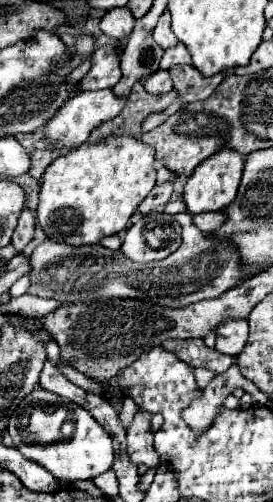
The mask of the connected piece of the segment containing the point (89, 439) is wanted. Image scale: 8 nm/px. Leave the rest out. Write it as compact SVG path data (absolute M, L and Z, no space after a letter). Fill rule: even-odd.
M71 404L71 408L75 412L75 430L73 430L71 438L51 442L51 444L21 444L19 446L19 452L25 458L37 462L45 470L49 470L53 476L59 476L63 482L95 478L95 476L103 474L105 470L109 470L113 464L113 458L115 458L113 442L111 442L109 434L95 422L95 418L81 406Z

